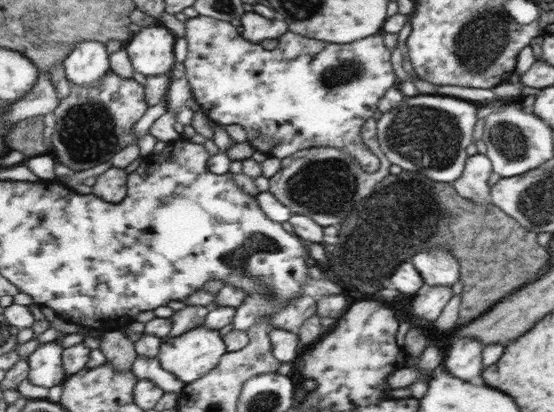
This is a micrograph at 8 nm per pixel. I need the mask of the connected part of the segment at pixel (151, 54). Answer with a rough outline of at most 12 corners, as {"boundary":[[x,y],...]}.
{"boundary":[[157,24],[125,43],[135,71],[171,75],[175,34]]}

